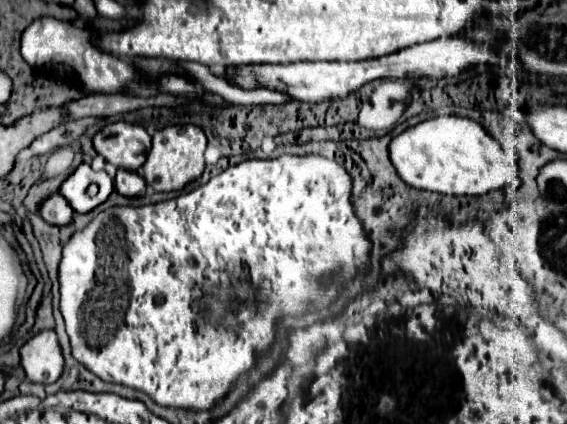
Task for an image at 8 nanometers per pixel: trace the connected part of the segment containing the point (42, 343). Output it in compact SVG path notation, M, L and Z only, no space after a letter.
M40 331L22 349L22 367L32 383L54 383L64 371L64 357L54 331Z

